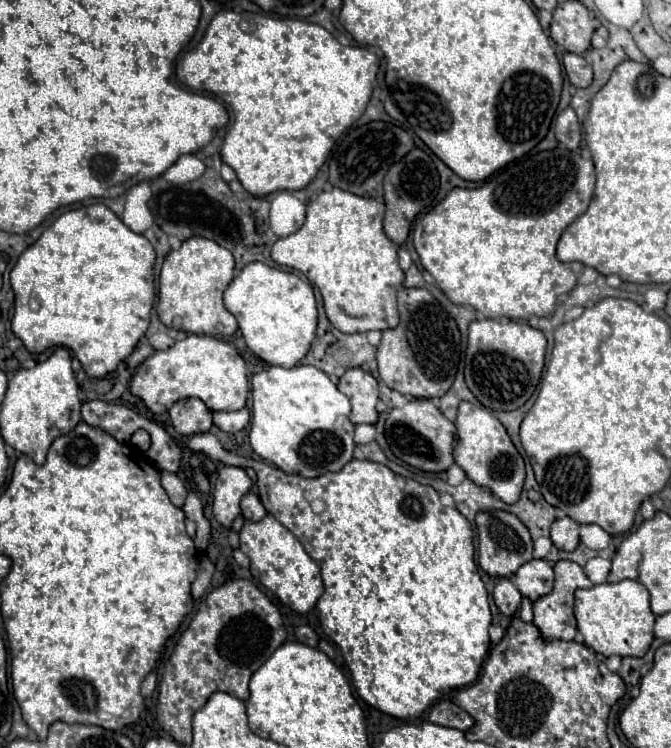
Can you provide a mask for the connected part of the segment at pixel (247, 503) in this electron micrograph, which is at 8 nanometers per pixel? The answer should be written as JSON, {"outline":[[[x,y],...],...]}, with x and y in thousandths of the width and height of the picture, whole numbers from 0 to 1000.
{"outline":[[[370,658],[370,660],[361,666],[358,679],[361,679],[361,690],[370,693],[370,695],[387,695],[387,693],[396,690],[396,682],[393,682],[387,666],[385,666],[382,660],[376,660],[376,658]]]}

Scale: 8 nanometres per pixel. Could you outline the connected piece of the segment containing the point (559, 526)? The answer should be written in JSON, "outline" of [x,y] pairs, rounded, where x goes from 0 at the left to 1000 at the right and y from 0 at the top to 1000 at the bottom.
{"outline":[[[838,693],[838,695],[829,695],[820,706],[820,719],[826,725],[829,733],[835,735],[855,735],[861,727],[864,727],[864,719],[861,719],[861,706],[864,701],[855,698],[852,693]]]}

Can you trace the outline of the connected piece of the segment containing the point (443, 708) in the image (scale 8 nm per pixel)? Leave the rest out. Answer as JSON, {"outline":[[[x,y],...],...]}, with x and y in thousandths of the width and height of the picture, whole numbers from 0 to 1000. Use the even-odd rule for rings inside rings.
{"outline":[[[656,936],[644,944],[641,965],[656,968],[656,971],[668,971],[668,973],[680,973],[689,979],[694,979],[706,968],[706,963],[689,947],[674,941],[671,936]]]}

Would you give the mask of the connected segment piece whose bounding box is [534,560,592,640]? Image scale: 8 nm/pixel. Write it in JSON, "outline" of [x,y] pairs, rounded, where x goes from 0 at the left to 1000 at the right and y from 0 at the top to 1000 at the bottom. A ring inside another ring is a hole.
{"outline":[[[835,749],[826,757],[826,789],[817,797],[808,797],[796,805],[796,834],[805,840],[814,856],[852,856],[858,848],[858,829],[855,829],[855,789],[858,786],[882,786],[882,778],[870,767],[870,762],[849,749]]]}

